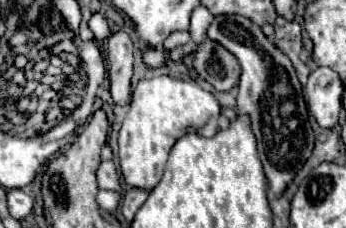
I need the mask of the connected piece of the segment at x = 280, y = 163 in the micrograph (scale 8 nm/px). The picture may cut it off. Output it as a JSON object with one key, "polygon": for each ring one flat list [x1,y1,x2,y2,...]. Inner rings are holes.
{"polygon":[[215,17,209,33,213,41,219,41,225,49,229,49,241,63,241,81,237,95,237,111,241,115,251,117,253,133,257,137,259,157,269,179,271,193,281,197,287,185,295,179,299,169,311,157,313,151,313,129,309,125,307,107,301,95,301,83,295,75,295,69,287,55,271,43,261,27,247,21,245,17]]}

